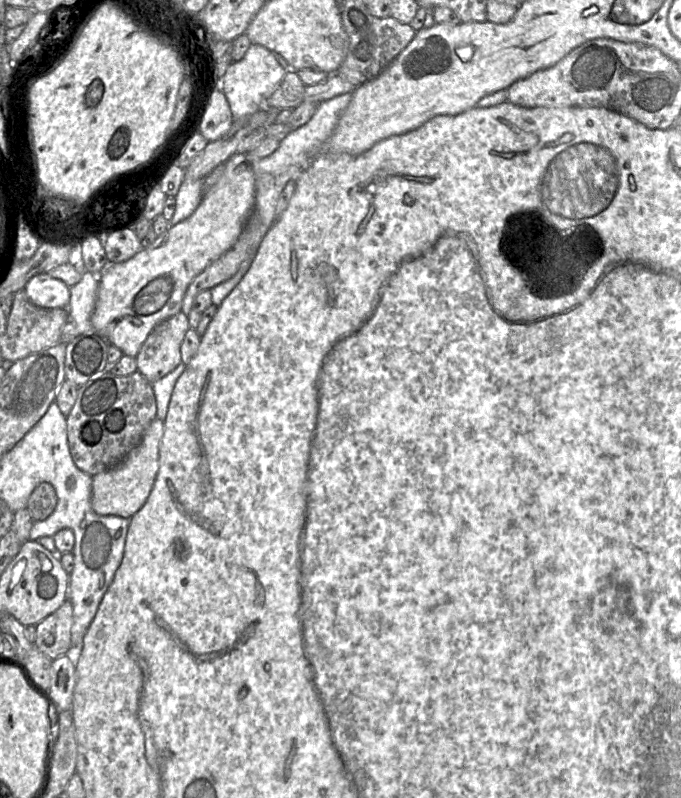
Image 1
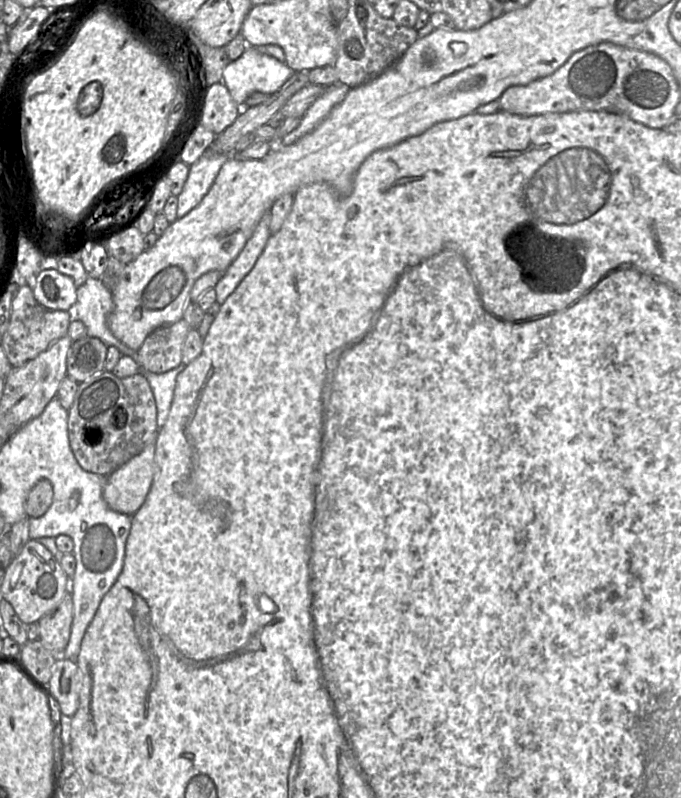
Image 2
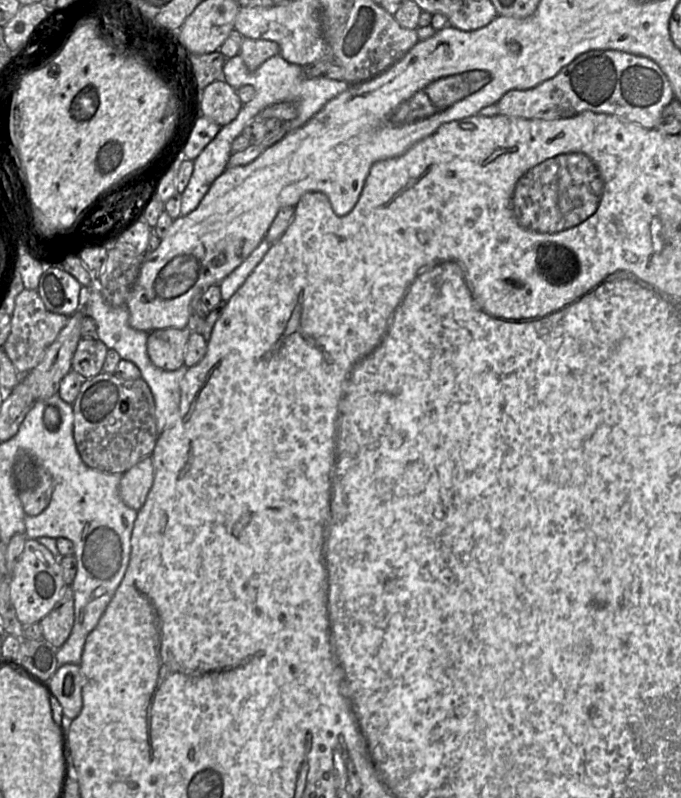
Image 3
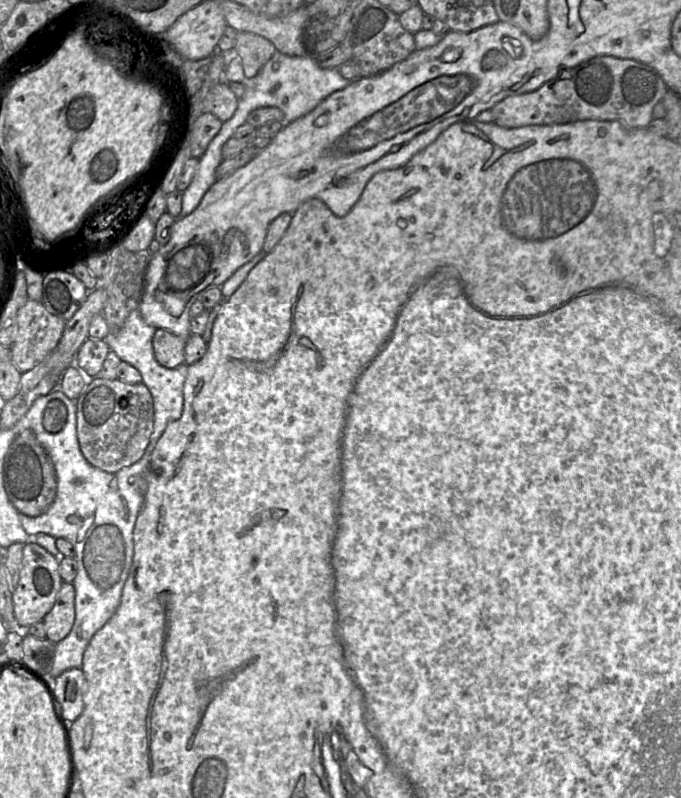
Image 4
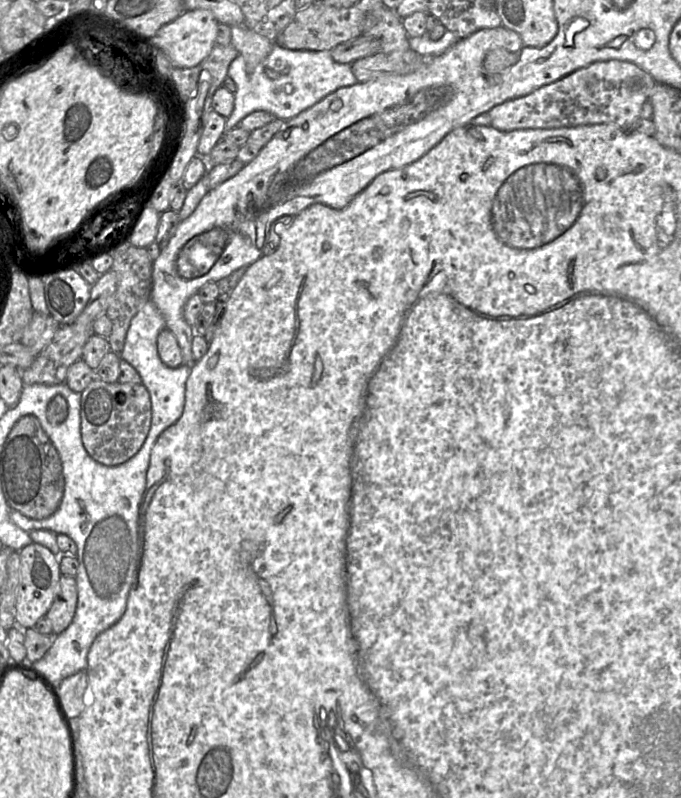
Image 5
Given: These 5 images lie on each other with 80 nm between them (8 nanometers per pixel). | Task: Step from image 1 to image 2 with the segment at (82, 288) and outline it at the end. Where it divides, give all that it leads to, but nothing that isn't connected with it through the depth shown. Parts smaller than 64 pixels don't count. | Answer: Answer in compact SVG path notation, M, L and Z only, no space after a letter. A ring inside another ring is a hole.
M88 276L86 281L77 287L77 301L73 313L82 321L87 329L87 335L99 338L107 347L117 347L122 355L136 359L137 353L118 340L107 325L107 318L114 309L111 290L100 278Z

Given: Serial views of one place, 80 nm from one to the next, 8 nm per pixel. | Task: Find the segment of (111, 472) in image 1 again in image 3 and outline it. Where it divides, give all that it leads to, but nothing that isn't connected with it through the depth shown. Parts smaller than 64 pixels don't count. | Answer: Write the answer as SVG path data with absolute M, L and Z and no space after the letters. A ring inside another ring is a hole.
M148 456L122 474L120 497L129 508L139 511L146 502L153 482L154 464L152 456Z

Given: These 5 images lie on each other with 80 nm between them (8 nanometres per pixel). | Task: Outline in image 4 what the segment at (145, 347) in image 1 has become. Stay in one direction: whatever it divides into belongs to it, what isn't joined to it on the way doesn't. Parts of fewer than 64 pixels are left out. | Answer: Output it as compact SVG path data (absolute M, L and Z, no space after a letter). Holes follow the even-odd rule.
M157 328L152 339L154 355L166 368L176 368L185 363L186 341L169 330Z

